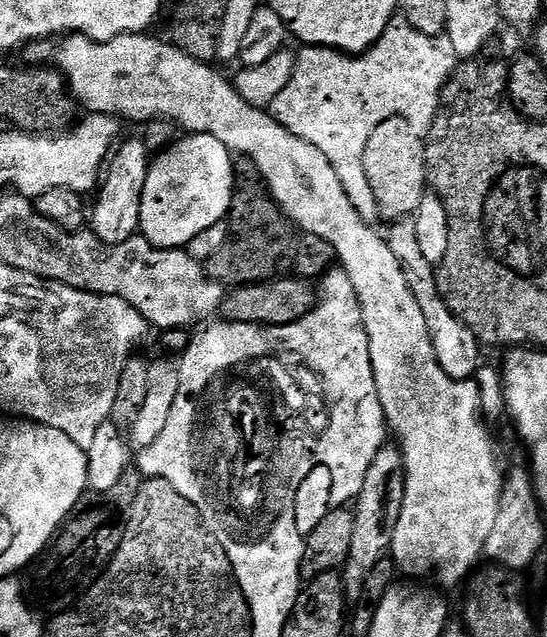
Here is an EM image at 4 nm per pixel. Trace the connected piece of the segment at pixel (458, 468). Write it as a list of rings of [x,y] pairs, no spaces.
[[[147,32],[122,34],[108,42],[95,42],[84,34],[68,34],[56,50],[54,41],[44,40],[30,43],[25,53],[28,63],[53,63],[54,69],[66,78],[71,97],[82,109],[84,106],[84,111],[109,114],[120,120],[132,118],[140,124],[170,119],[180,131],[187,134],[217,136],[217,140],[221,140],[228,150],[251,158],[252,164],[259,169],[256,170],[258,177],[266,182],[272,198],[287,217],[292,218],[305,232],[321,236],[321,240],[334,248],[338,265],[355,285],[365,332],[369,336],[373,380],[377,384],[383,418],[405,460],[405,504],[401,504],[401,520],[397,520],[397,528],[393,528],[390,561],[394,562],[400,575],[408,574],[411,577],[408,579],[435,588],[457,585],[476,569],[475,561],[484,557],[489,532],[493,532],[493,524],[497,524],[505,481],[499,450],[487,431],[488,423],[485,421],[478,384],[469,378],[453,380],[445,376],[445,368],[437,364],[437,352],[433,352],[421,304],[417,304],[397,256],[393,256],[386,237],[382,233],[378,234],[371,227],[372,223],[361,217],[357,208],[353,208],[353,200],[349,200],[341,184],[341,176],[337,176],[325,152],[309,144],[309,140],[301,140],[301,136],[289,132],[289,128],[282,126],[266,109],[250,106],[234,85],[228,80],[226,82],[214,70],[214,65],[198,62],[170,41],[162,42],[149,35]]]

